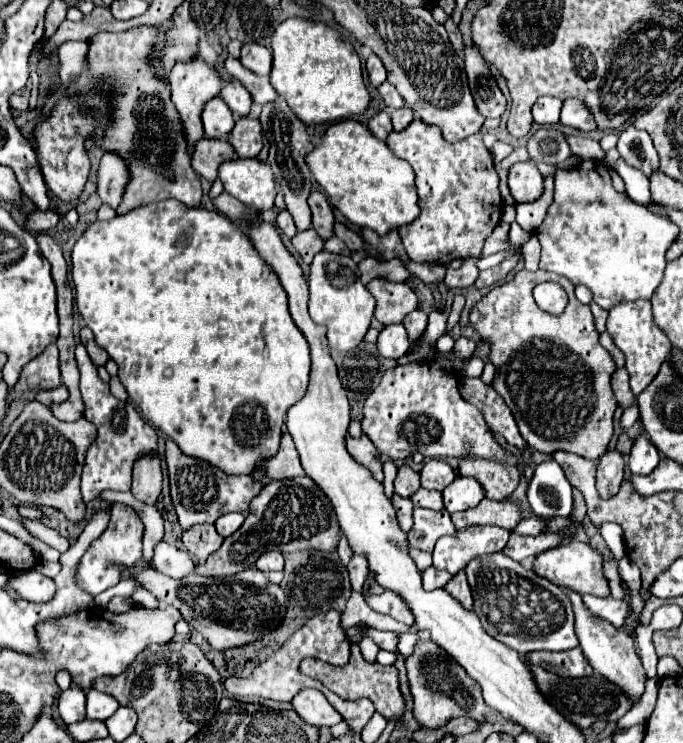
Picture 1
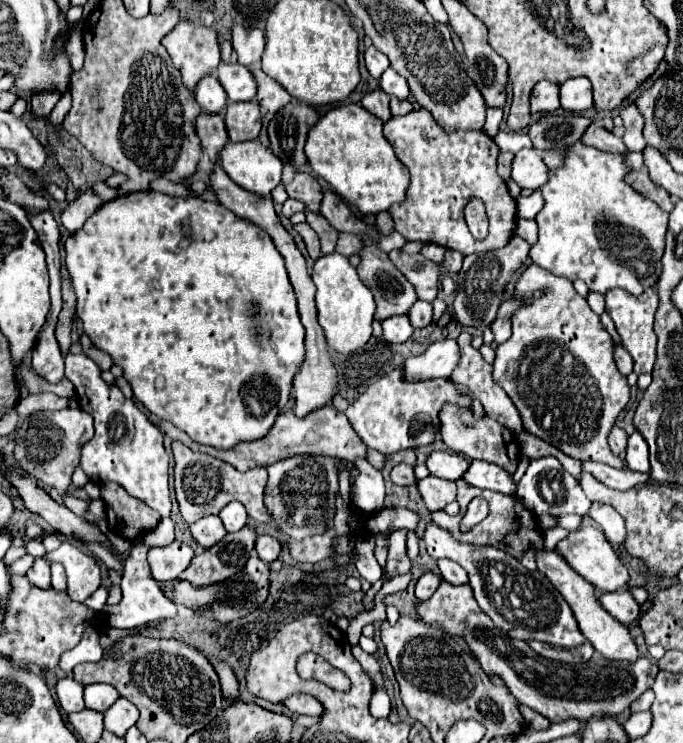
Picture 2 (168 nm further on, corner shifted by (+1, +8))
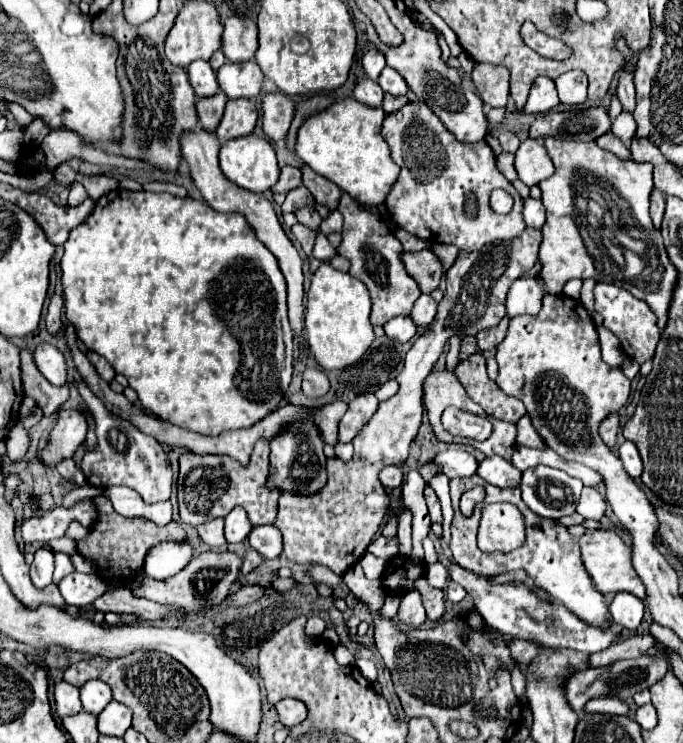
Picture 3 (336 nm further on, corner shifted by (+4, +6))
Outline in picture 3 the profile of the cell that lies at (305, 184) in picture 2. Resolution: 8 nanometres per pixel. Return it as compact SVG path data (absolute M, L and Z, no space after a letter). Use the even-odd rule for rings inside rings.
M284 166L282 172L280 172L280 180L278 184L272 186L272 192L288 192L288 190L294 190L302 186L302 172L294 166Z

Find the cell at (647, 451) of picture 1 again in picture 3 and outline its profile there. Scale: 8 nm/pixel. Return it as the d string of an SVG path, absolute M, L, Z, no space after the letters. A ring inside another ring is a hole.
M624 442L620 448L620 460L624 462L624 470L632 476L632 478L640 478L642 474L642 458L638 454L638 448L634 446L634 442Z

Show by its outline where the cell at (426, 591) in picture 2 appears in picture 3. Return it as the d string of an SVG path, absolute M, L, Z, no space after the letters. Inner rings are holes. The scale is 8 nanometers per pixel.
M410 590L408 594L404 594L398 614L408 626L420 626L426 620L426 610L424 610L422 596L418 594L418 590Z

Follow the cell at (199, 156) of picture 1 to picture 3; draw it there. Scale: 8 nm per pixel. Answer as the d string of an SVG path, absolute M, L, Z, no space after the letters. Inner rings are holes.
M218 92L214 98L202 98L196 102L196 112L198 112L198 122L202 130L214 132L216 126L220 124L220 118L224 114L224 106L226 106L226 94Z

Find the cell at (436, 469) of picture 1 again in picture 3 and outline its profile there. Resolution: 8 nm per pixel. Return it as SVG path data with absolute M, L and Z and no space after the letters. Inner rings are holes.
M448 448L446 452L436 454L434 464L444 472L448 478L464 478L476 474L478 462L472 454L460 450L460 448Z

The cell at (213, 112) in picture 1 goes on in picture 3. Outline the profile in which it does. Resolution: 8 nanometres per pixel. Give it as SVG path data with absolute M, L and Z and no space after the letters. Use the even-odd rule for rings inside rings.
M202 60L192 62L186 70L188 70L188 80L190 80L198 100L218 94L220 88L218 88L218 82L216 82L216 74L214 74L214 70L210 68L208 62L202 62Z

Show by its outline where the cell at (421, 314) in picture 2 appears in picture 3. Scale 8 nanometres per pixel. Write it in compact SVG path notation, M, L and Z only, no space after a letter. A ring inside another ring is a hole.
M422 294L422 296L414 302L414 308L412 308L412 312L410 312L410 318L414 320L416 326L428 326L428 324L434 320L434 316L436 316L436 306L438 306L438 304L432 300L432 296Z

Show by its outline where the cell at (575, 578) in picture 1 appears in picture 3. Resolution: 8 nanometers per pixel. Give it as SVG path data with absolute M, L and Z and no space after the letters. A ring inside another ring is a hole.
M594 530L594 532L586 532L580 540L578 540L580 552L582 552L582 562L584 568L588 570L588 574L594 580L594 586L598 592L602 594L614 594L614 592L630 592L638 598L644 598L644 586L636 574L636 570L632 568L632 552L630 548L622 542L622 538L616 532L608 532L608 530Z

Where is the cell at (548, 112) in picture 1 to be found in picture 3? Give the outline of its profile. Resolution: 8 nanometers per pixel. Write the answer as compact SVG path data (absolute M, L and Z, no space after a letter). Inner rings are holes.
M540 76L530 88L530 96L524 106L524 112L526 114L544 114L544 112L550 112L558 104L560 104L560 100L556 94L554 80Z

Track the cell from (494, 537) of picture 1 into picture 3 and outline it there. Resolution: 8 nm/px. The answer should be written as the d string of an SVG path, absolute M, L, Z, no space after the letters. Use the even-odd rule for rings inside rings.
M448 580L448 584L446 584L446 594L448 594L448 600L452 600L452 602L460 602L460 600L464 600L466 590L464 590L458 582Z

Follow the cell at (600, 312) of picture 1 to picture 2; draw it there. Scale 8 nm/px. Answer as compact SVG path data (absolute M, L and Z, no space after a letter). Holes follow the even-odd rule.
M589 292L587 302L589 302L589 306L591 306L599 316L605 312L605 298L603 298L603 294L599 294L599 292Z

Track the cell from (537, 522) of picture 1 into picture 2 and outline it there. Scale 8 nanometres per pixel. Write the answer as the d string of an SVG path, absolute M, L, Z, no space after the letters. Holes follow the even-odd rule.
M569 514L569 516L559 516L559 526L567 528L567 530L576 530L581 526L583 516L577 514Z

